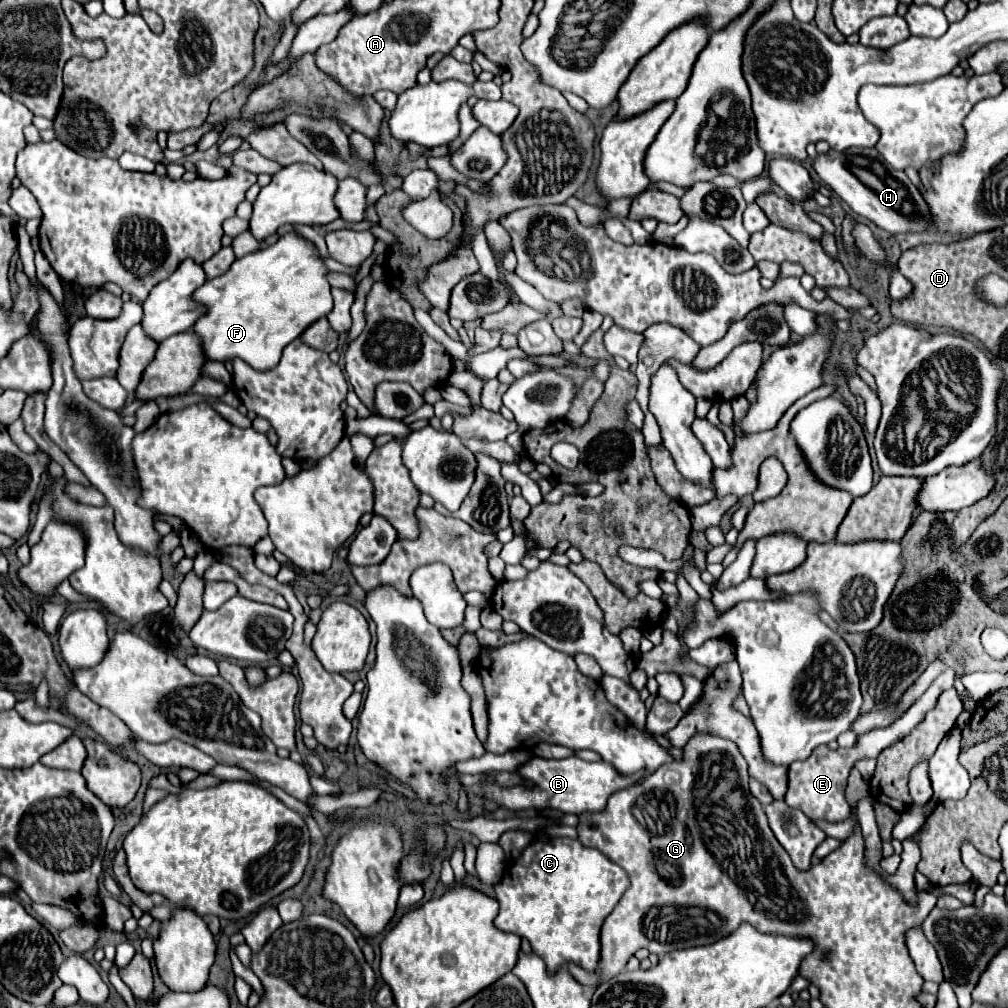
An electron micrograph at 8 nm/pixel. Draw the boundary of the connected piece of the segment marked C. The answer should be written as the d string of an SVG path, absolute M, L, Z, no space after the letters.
M551 838L549 842L535 840L525 848L525 852L515 864L509 864L505 868L501 882L495 884L497 900L501 906L495 918L495 926L505 932L515 932L517 936L527 938L533 950L545 960L549 972L555 972L557 968L565 966L567 960L573 960L593 972L599 962L601 924L605 916L611 914L627 886L629 878L625 876L625 872L595 848L589 850L571 838Z

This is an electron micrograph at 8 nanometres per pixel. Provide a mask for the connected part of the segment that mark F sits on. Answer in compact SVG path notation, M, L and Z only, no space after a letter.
M293 234L235 260L223 276L207 280L193 294L193 302L207 310L191 328L201 338L203 356L217 362L241 358L259 372L271 370L291 340L331 312L333 296L325 274L327 268L317 248Z

